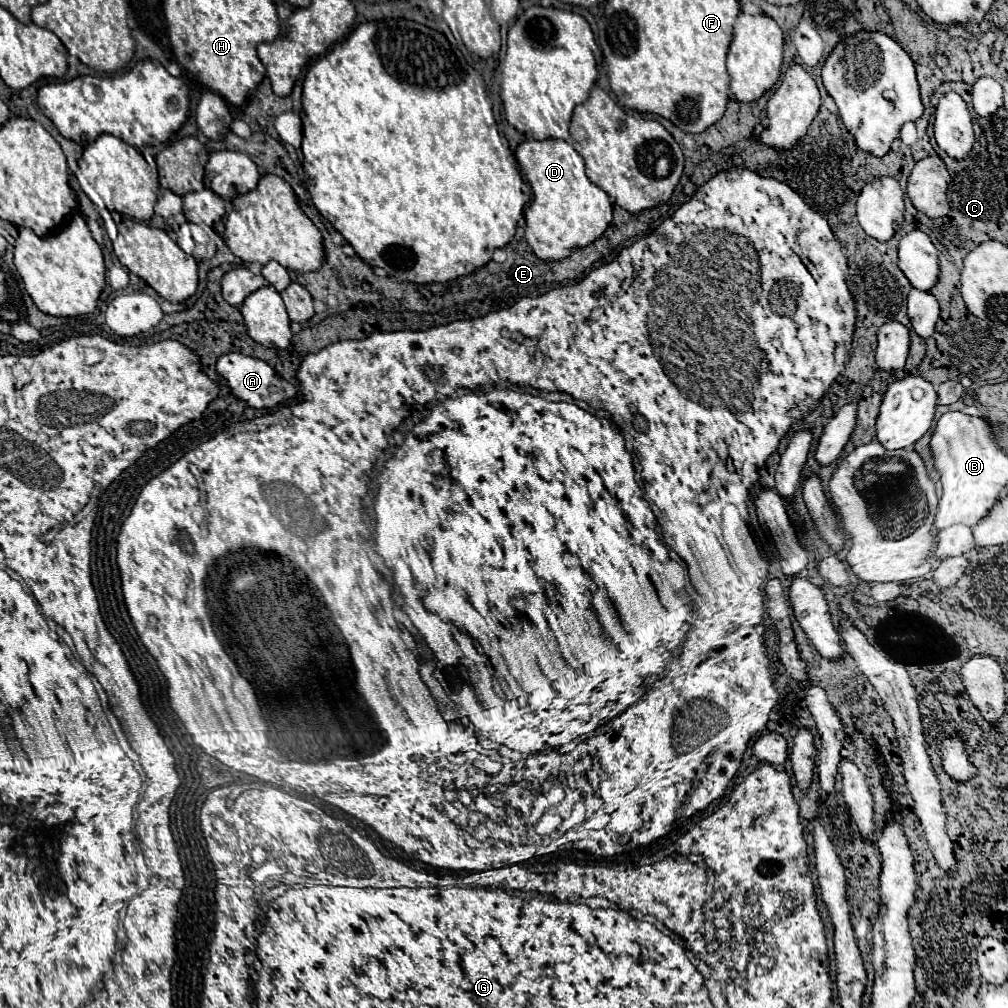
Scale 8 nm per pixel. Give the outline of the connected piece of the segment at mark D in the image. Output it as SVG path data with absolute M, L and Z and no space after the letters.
M525 140L515 150L517 164L533 188L533 202L525 212L525 240L537 258L551 262L567 258L575 248L589 246L609 226L613 204L609 196L585 176L579 152L565 140Z

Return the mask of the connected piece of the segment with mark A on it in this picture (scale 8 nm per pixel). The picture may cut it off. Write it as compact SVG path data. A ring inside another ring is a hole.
M235 352L233 354L223 354L217 360L217 374L221 378L225 378L225 382L229 386L229 394L233 398L241 400L249 408L273 408L273 406L297 396L297 386L295 384L275 376L273 368L267 362L245 356L245 354L235 354Z

